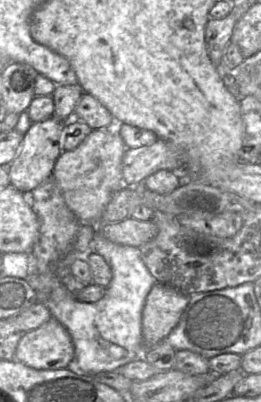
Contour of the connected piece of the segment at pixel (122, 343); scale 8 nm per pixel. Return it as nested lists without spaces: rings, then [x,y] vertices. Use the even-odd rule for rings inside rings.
[[[96,229],[92,251],[102,256],[112,269],[113,278],[104,297],[94,303],[81,302],[72,294],[59,301],[46,301],[52,318],[59,321],[71,336],[74,360],[67,368],[78,374],[113,372],[142,357],[142,311],[149,292],[157,283],[137,247],[113,243],[99,235]]]

